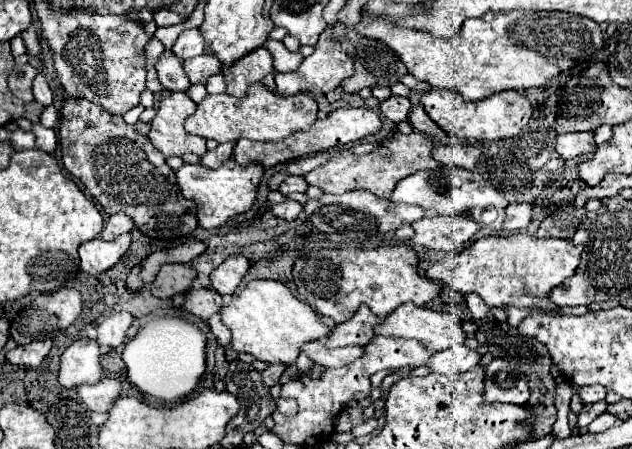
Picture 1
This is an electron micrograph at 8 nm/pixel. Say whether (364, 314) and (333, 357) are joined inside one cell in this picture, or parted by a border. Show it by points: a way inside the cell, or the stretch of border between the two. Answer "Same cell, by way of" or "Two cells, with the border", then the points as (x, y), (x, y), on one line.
Two cells, with the border (324, 340), (325, 345), (328, 348), (339, 348), (351, 345), (364, 347)

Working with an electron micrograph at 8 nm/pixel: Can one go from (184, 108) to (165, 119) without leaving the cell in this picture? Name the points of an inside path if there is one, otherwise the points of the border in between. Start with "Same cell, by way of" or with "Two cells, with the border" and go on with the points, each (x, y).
Same cell, by way of (174, 117)

